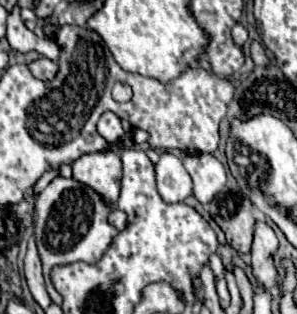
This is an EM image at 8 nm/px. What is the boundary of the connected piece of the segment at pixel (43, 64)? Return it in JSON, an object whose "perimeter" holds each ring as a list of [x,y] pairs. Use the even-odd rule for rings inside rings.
{"perimeter":[[[39,57],[39,59],[35,59],[35,61],[31,61],[29,63],[29,69],[31,69],[31,73],[37,77],[37,79],[43,79],[43,81],[49,81],[49,79],[53,79],[55,75],[57,75],[57,63],[55,61],[51,61],[51,59],[47,59],[47,57]]]}

